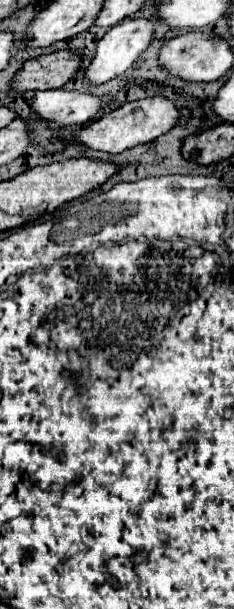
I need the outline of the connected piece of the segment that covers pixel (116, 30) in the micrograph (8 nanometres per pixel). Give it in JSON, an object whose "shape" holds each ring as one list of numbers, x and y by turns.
{"shape":[[141,17,141,19,123,19,119,25,111,27,109,33,99,41,97,51,95,51,95,59,85,69,85,79,89,83,105,83,105,81,117,77,117,75,125,73,137,61,137,57,151,45,157,21,159,19,147,19,147,17]]}

